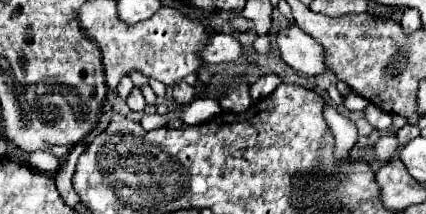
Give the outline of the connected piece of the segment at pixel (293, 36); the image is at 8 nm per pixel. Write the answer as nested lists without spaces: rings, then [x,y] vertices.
[[[288,26],[276,36],[282,60],[296,72],[306,76],[318,76],[328,72],[326,50],[298,26]]]

